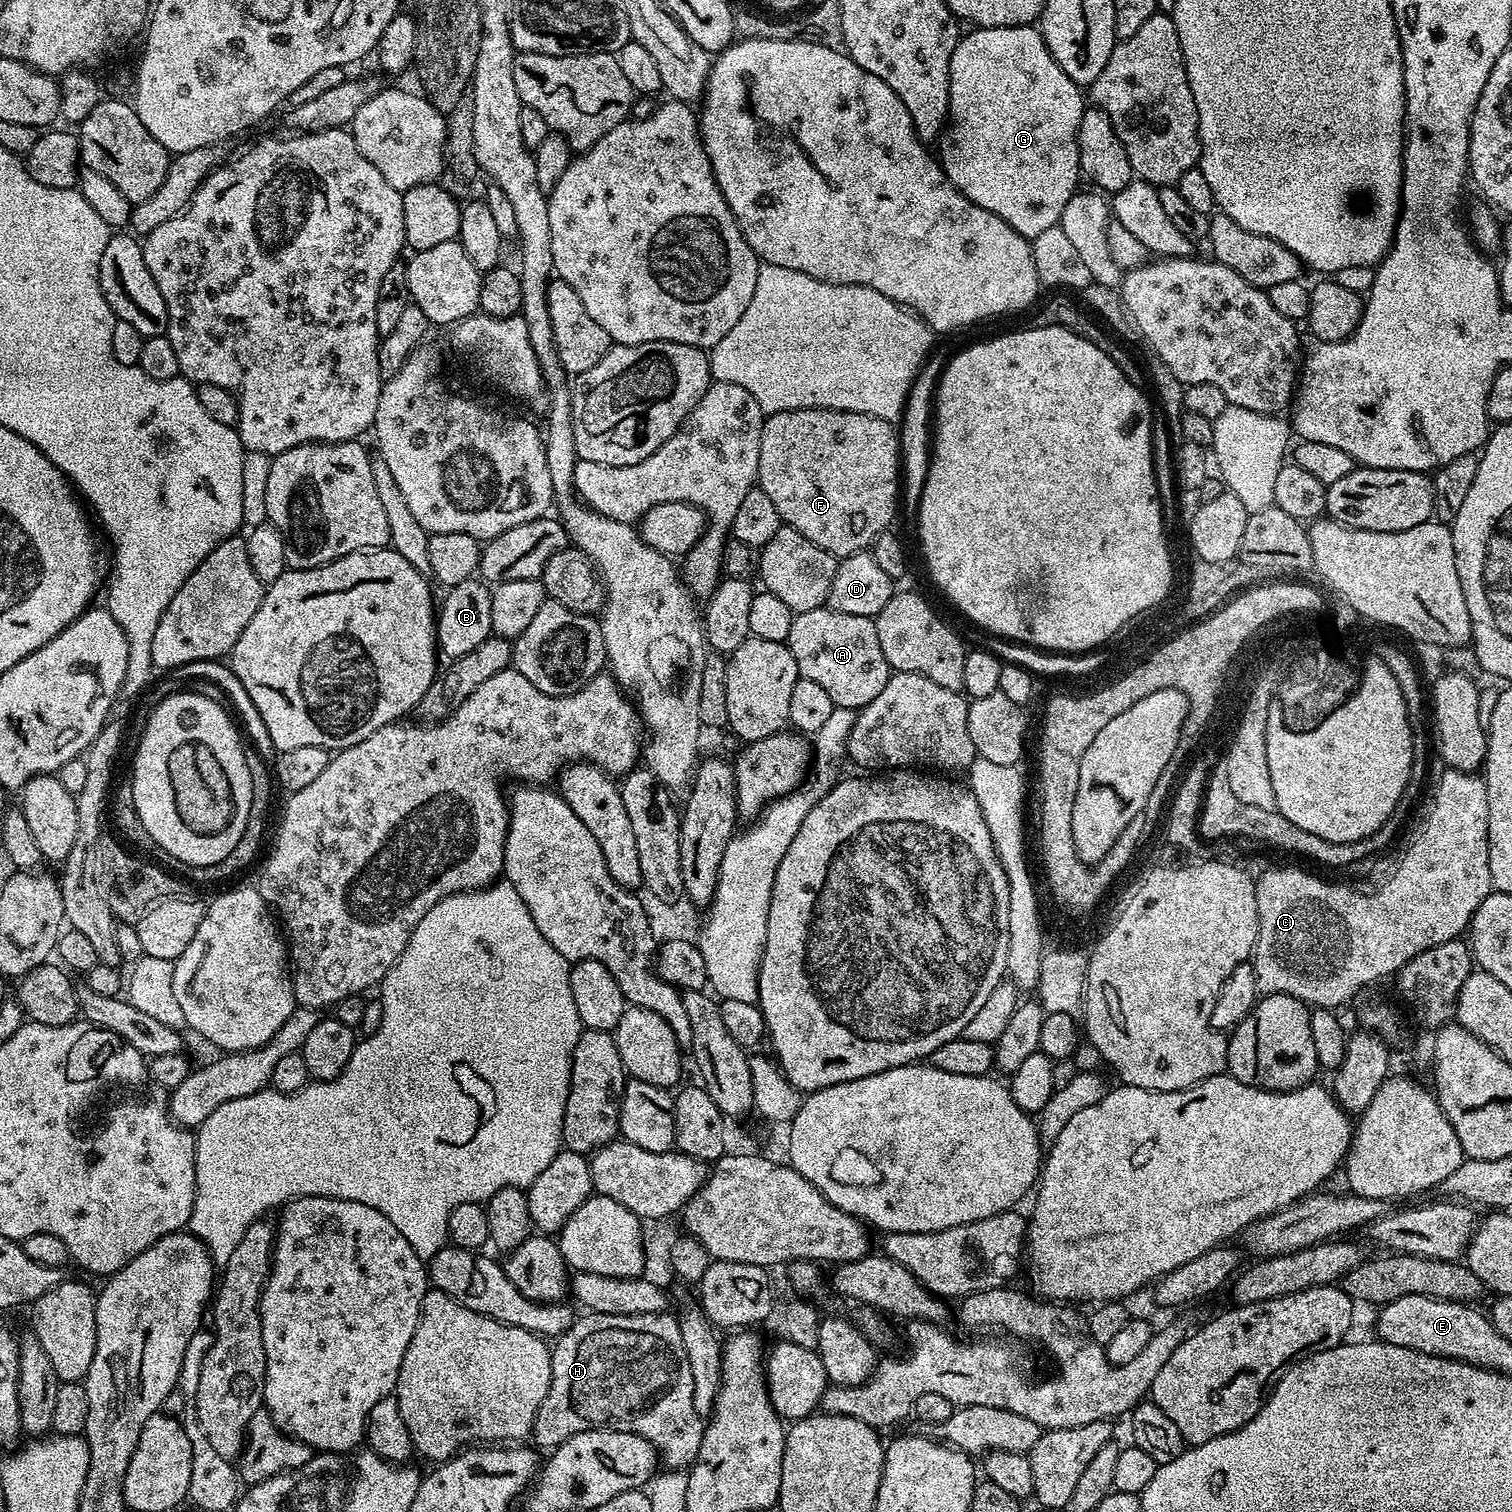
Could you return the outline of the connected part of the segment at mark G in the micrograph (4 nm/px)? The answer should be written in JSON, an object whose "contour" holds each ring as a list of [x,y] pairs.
{"contour":[[[1025,26],[1022,28],[981,28],[977,27],[972,33],[961,35],[960,41],[954,46],[954,54],[950,58],[950,102],[948,103],[948,120],[950,123],[942,133],[939,141],[940,152],[938,159],[943,168],[946,178],[956,187],[962,195],[970,198],[982,210],[990,210],[990,214],[998,214],[1002,222],[1014,226],[1018,234],[1034,238],[1042,234],[1042,230],[1050,230],[1057,227],[1062,218],[1062,210],[1066,202],[1078,192],[1076,183],[1081,183],[1080,163],[1078,162],[1078,126],[1082,122],[1082,114],[1086,107],[1086,96],[1082,93],[1081,85],[1076,84],[1054,62],[1046,42],[1040,36],[1039,27]]]}

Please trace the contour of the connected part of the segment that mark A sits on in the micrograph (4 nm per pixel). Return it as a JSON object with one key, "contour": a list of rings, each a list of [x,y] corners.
{"contour":[[[827,606],[798,612],[790,622],[786,643],[801,676],[823,686],[837,708],[865,708],[882,694],[882,686],[886,686],[890,669],[878,643],[873,617],[842,614]]]}

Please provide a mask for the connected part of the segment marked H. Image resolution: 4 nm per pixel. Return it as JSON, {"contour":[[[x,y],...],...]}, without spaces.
{"contour":[[[589,1311],[584,1316],[577,1315],[572,1321],[572,1325],[559,1336],[555,1341],[552,1353],[552,1377],[550,1378],[550,1390],[538,1406],[538,1414],[532,1423],[531,1439],[536,1439],[537,1449],[545,1448],[551,1450],[560,1443],[561,1440],[568,1440],[579,1432],[588,1432],[592,1428],[609,1428],[615,1432],[629,1432],[638,1434],[652,1443],[662,1461],[663,1467],[668,1470],[684,1470],[691,1465],[698,1454],[698,1446],[704,1437],[705,1421],[694,1410],[692,1401],[692,1375],[690,1374],[690,1362],[686,1359],[686,1346],[682,1346],[682,1330],[679,1319],[675,1315],[660,1313],[640,1313],[640,1314],[614,1314],[598,1313]]]}

